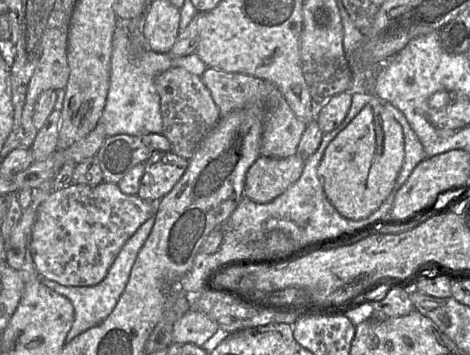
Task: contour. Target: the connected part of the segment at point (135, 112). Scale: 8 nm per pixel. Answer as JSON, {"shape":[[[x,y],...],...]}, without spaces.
{"shape":[[[124,22],[123,33],[117,27],[113,41],[111,56],[110,86],[102,116],[98,123],[102,124],[106,135],[120,133],[142,135],[162,133],[163,120],[160,109],[160,95],[155,86],[156,77],[173,67],[182,67],[192,74],[200,76],[207,65],[196,52],[181,57],[172,57],[168,53],[149,51],[129,60],[128,53],[128,22]]]}

